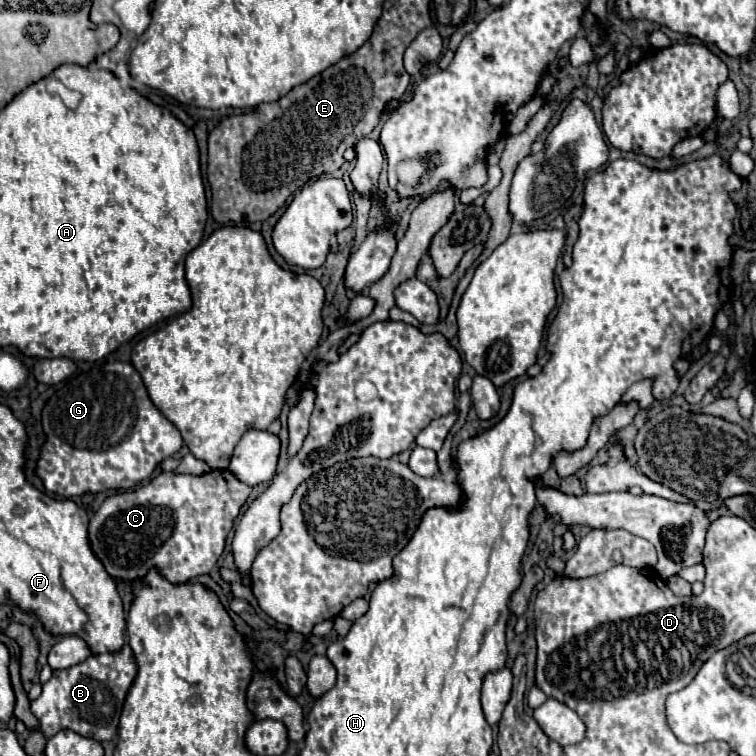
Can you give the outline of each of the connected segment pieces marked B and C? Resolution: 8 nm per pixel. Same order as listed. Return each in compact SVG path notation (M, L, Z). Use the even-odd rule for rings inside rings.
M129 645L119 653L91 655L79 665L55 671L43 685L43 693L31 703L31 711L39 719L41 731L47 737L53 737L61 729L71 729L83 737L93 737L95 741L109 741L117 733L123 701L135 673L137 665Z
M217 469L203 475L163 471L131 493L121 491L113 497L107 497L99 511L91 517L89 541L95 555L105 563L105 569L113 579L131 581L143 577L149 567L157 567L171 583L183 583L213 569L213 565L225 549L227 535L249 493L251 487L239 483L239 479L235 479L235 475L231 475L229 469Z

